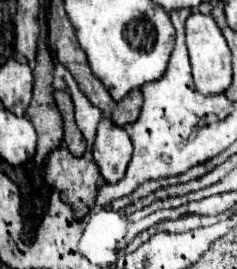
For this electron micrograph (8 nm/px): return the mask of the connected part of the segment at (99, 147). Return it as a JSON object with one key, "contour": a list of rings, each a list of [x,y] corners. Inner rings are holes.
{"contour":[[[103,118],[97,126],[97,138],[93,144],[93,158],[101,176],[111,184],[119,182],[125,176],[131,154],[133,146],[127,130]]]}

